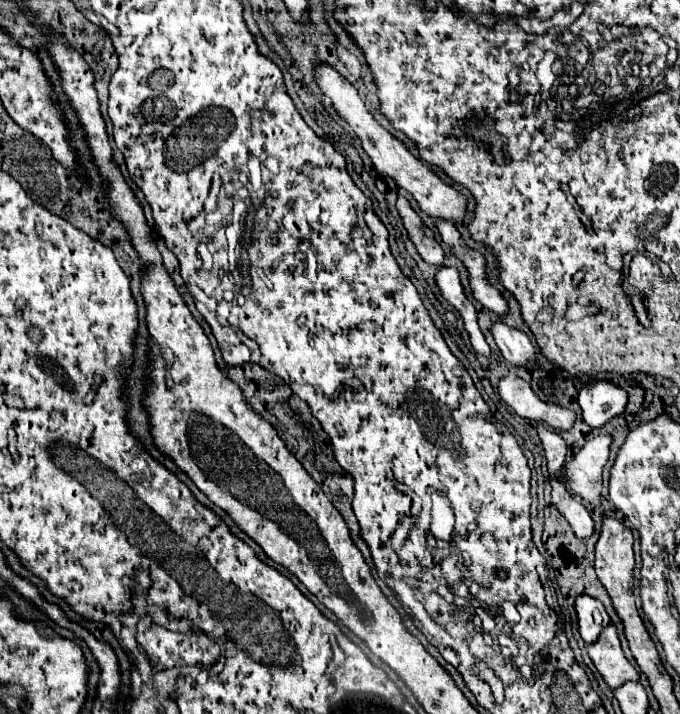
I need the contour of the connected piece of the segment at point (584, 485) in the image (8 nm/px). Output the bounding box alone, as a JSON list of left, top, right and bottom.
[565,435,609,507]

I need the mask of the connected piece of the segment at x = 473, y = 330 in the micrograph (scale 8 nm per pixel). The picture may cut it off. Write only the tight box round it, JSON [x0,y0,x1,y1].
[437,267,491,357]

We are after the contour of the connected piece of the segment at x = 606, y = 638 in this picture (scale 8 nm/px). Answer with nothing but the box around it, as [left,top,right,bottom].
[587,625,639,691]

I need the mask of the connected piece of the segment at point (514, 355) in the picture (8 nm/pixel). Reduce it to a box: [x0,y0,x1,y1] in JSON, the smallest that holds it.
[493,323,537,369]

